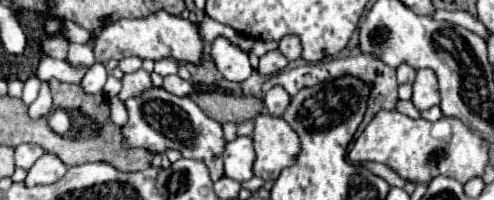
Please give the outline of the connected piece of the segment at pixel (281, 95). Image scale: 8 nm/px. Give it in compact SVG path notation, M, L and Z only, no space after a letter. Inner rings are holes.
M273 87L271 91L265 93L265 107L269 111L269 115L273 117L281 117L285 113L285 109L291 103L291 97L287 95L287 91L283 87Z

